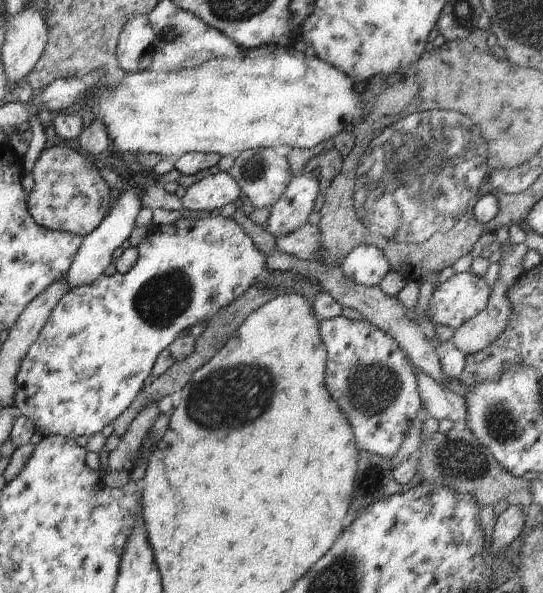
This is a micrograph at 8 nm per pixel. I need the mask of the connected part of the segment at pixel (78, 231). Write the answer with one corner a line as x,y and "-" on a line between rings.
54,146
45,148
34,167
32,168
34,186
26,200
29,214
36,220
38,225
52,231
67,231
74,235
87,236
97,228
107,216
113,205
111,189
105,180
99,175
99,164
94,158
84,152
78,153
67,146

